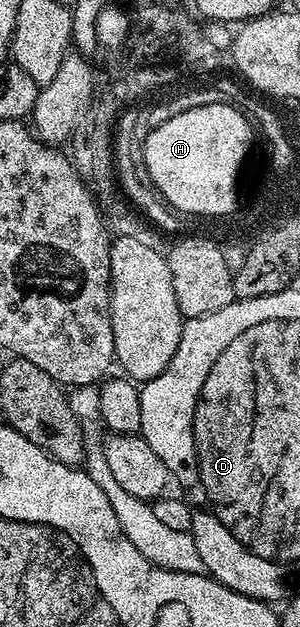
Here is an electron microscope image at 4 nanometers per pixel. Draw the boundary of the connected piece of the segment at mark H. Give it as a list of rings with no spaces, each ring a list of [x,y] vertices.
[[[209,103],[175,115],[152,130],[144,143],[144,165],[172,208],[203,209],[203,219],[231,209],[231,201],[241,188],[239,172],[251,149],[250,124],[242,108]]]

